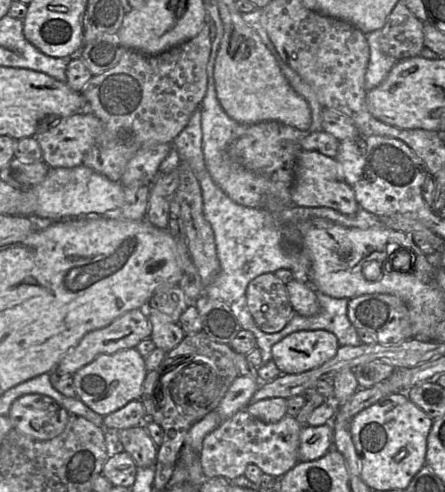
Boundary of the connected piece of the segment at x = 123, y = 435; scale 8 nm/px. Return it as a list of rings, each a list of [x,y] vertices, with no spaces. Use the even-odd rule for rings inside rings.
[[[135,426],[118,430],[118,437],[137,467],[156,467],[158,446],[151,439],[147,428]]]

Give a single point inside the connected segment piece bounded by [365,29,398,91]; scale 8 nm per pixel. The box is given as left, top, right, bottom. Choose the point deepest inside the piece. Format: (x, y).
(379, 65)

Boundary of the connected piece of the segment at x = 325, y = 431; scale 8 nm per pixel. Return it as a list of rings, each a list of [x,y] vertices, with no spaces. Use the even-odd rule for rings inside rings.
[[[331,423],[322,426],[303,426],[300,433],[298,462],[313,461],[324,456],[333,447]]]

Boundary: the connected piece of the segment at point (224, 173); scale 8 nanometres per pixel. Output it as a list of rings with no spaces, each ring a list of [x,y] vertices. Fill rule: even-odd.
[[[209,58],[206,74],[207,87],[200,105],[202,149],[207,170],[215,184],[233,201],[248,208],[257,208],[269,212],[279,212],[293,206],[289,183],[273,180],[263,175],[252,173],[236,164],[228,154],[228,148],[237,139],[246,134],[250,126],[231,119],[221,107],[215,90],[214,64],[216,58]]]

